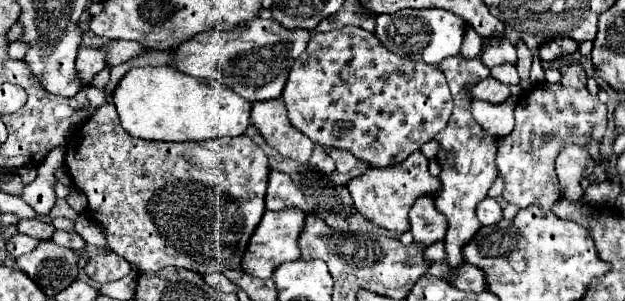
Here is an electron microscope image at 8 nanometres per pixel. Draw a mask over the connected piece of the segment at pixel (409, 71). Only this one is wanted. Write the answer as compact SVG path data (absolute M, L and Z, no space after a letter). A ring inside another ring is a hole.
M344 26L332 32L316 32L308 48L296 58L282 92L290 124L320 146L352 152L372 168L392 168L406 160L424 142L444 130L453 110L444 74L438 66L400 58L382 46L374 32Z

